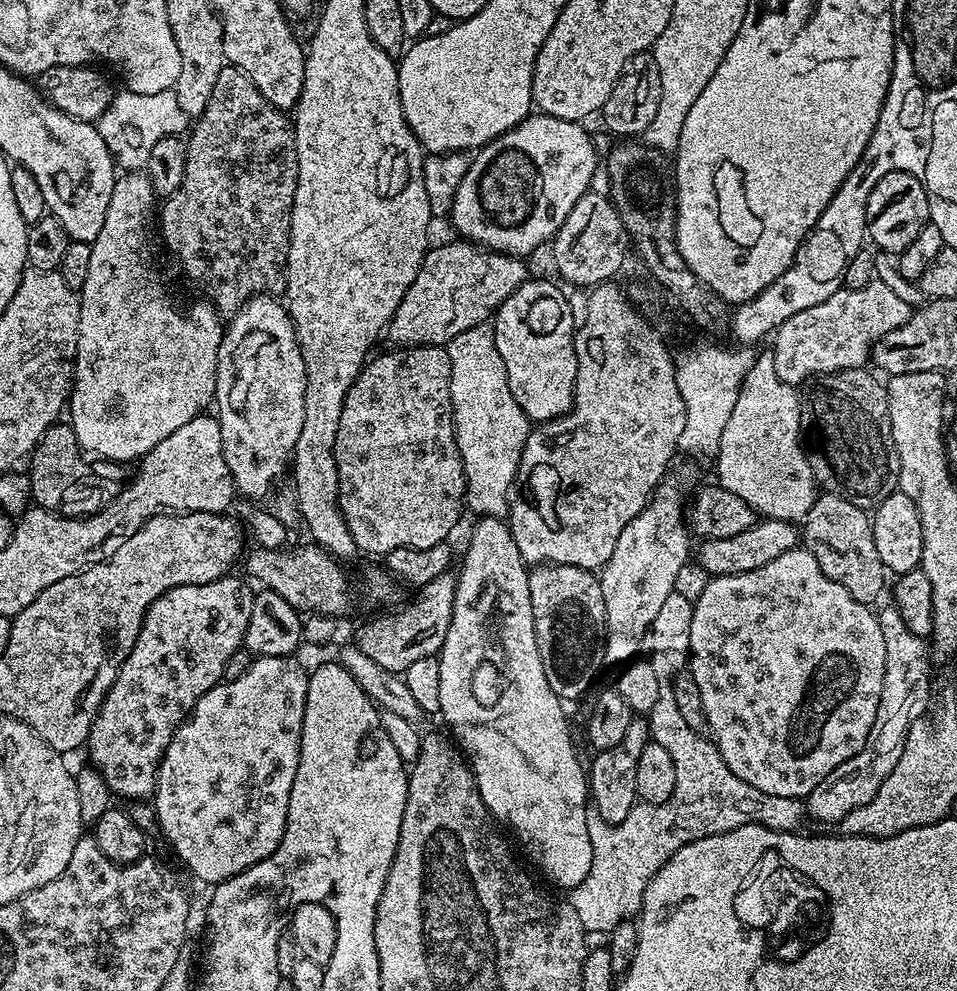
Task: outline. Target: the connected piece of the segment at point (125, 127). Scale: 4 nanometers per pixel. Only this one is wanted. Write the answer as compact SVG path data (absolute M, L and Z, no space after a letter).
M117 91L98 121L102 142L106 142L113 161L124 170L143 169L150 158L150 150L154 150L156 143L162 142L162 138L167 136L180 136L183 128L187 129L189 124L190 117L184 113L182 106L178 106L175 91L158 94Z

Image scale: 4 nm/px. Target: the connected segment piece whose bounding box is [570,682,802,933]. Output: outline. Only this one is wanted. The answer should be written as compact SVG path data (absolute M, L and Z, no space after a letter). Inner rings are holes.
M661 683L658 690L658 702L654 702L654 710L650 710L646 714L648 722L648 734L651 743L663 746L668 753L670 753L670 759L674 761L674 794L670 794L670 798L666 802L661 804L646 804L638 802L630 810L630 814L626 814L626 818L620 824L607 824L600 815L589 815L589 834L590 844L593 847L593 862L590 864L590 872L586 875L586 878L576 888L571 889L570 903L574 914L578 914L578 922L582 922L585 932L598 930L612 933L619 924L624 920L632 920L633 917L639 913L640 909L644 907L644 892L648 888L648 884L658 874L658 870L662 867L667 860L673 859L679 853L681 846L684 844L695 845L697 842L703 842L706 837L713 836L714 834L722 834L723 832L729 832L734 830L738 826L746 826L747 824L761 824L766 826L770 830L775 832L794 832L801 826L800 824L800 812L802 816L802 804L800 800L791 800L790 798L778 798L774 794L766 794L762 790L758 790L754 786L750 786L750 782L742 782L742 778L738 778L730 770L730 766L726 766L726 762L720 757L720 751L716 749L715 743L711 739L708 739L705 735L699 732L690 730L690 726L686 726L686 722L682 719L682 714L678 710L678 705L674 699L674 690L671 683Z

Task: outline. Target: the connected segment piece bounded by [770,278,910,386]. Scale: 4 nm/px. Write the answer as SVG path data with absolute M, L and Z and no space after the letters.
M874 278L866 286L861 288L845 288L841 286L836 293L826 298L824 302L811 306L808 310L794 314L774 332L774 339L770 354L774 358L774 370L778 370L778 378L782 382L793 386L800 386L803 380L811 376L823 378L832 372L841 372L851 368L864 368L869 363L872 348L890 330L898 330L907 322L910 315L910 307L888 284L883 284L880 278Z

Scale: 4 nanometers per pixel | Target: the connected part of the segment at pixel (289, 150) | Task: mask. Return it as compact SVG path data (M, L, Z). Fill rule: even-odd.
M226 66L222 74L218 74L218 79L214 82L214 90L210 93L210 102L206 102L206 110L195 121L191 129L192 137L187 137L186 147L186 174L182 174L182 186L170 197L163 201L162 207L158 212L158 230L164 240L168 243L168 248L176 252L180 259L180 268L201 288L203 295L209 304L221 314L235 314L239 312L241 305L252 299L253 296L261 294L280 294L285 291L288 279L288 247L290 246L290 222L292 221L292 207L294 206L294 194L298 186L298 154L296 153L296 133L281 109L270 106L262 94L242 74L237 68Z

